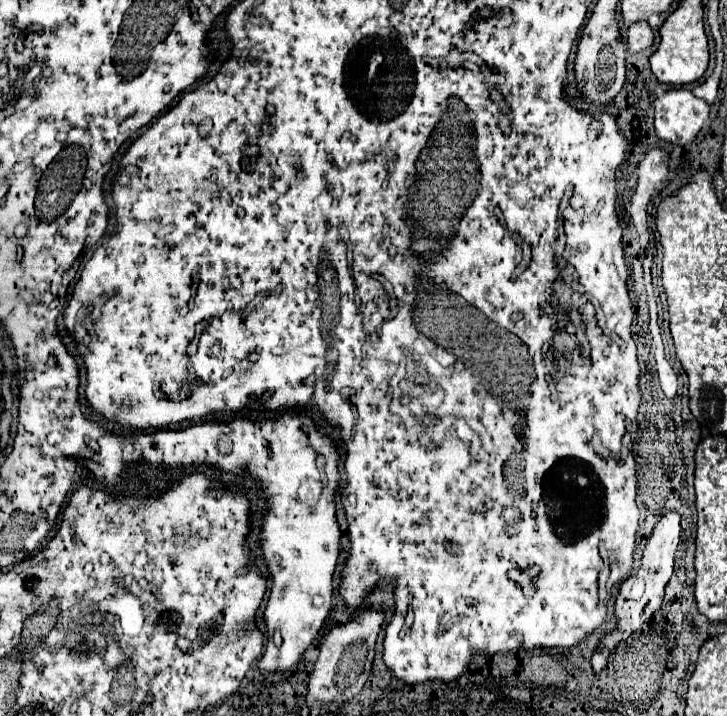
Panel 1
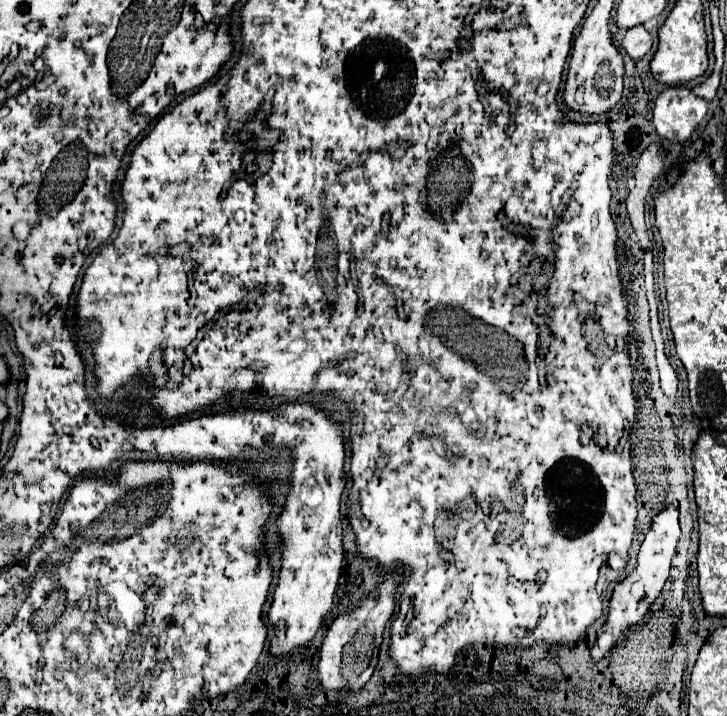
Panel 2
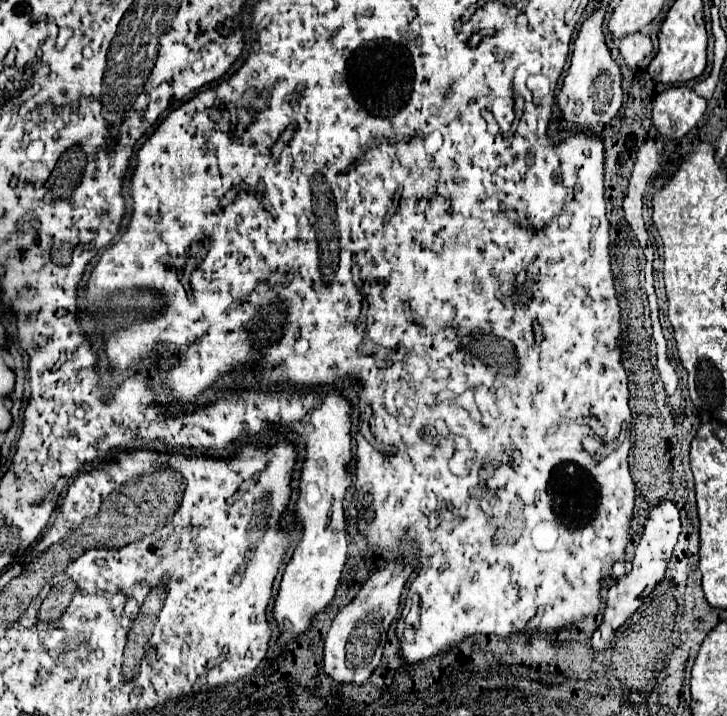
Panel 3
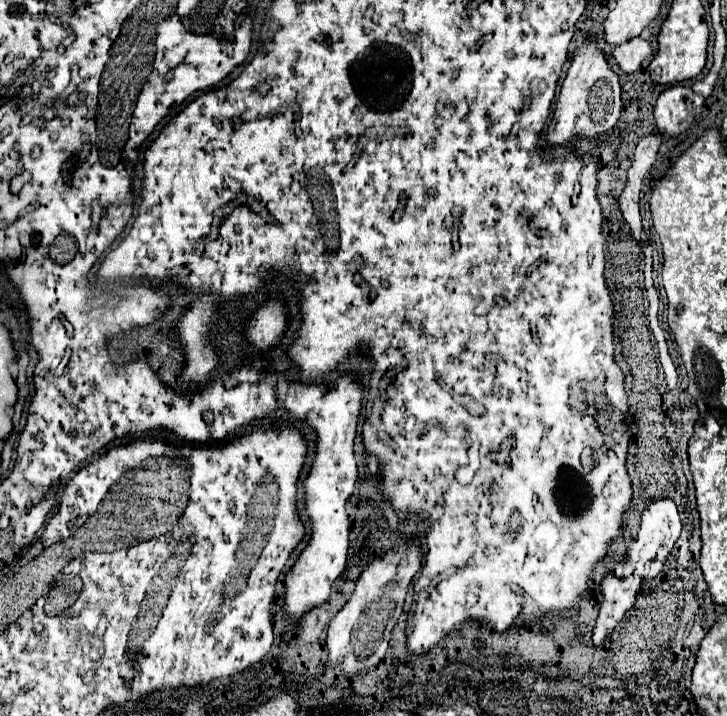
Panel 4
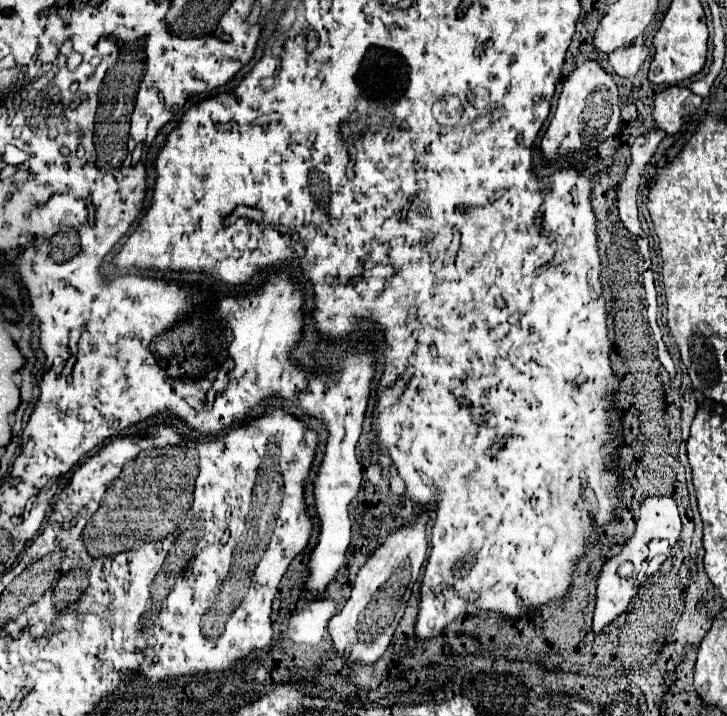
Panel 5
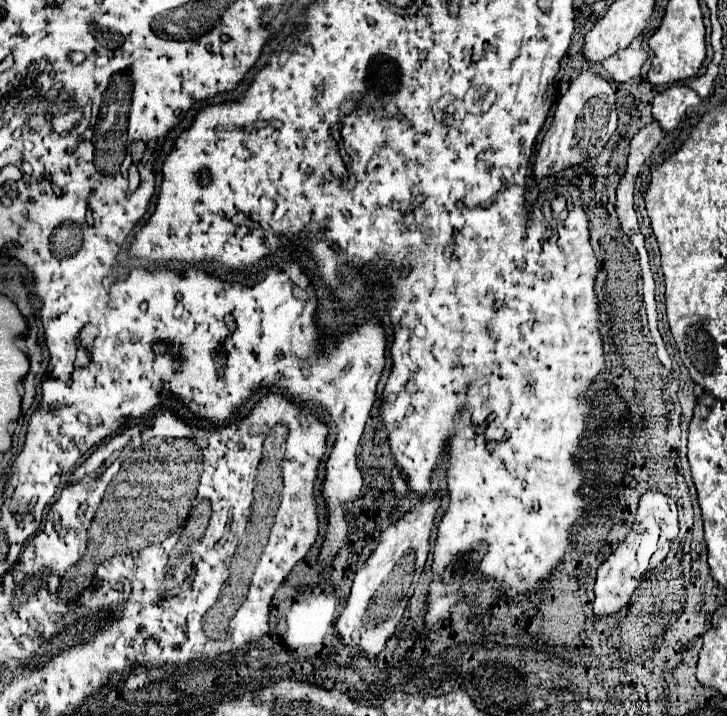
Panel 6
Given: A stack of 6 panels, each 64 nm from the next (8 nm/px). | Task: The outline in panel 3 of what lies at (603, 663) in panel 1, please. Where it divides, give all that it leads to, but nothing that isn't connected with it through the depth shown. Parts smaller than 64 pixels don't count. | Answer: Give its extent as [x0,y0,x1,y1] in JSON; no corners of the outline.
[592,502,680,652]

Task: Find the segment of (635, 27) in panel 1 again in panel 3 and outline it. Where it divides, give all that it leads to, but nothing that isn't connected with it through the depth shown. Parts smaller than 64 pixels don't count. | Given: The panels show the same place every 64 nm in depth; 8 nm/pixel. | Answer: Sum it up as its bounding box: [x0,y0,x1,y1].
[618,32,652,68]

